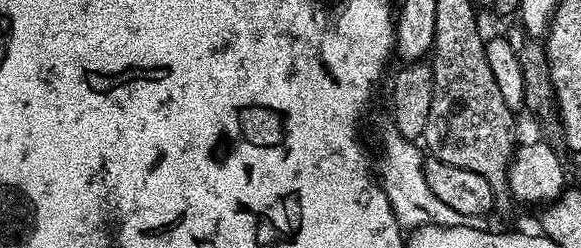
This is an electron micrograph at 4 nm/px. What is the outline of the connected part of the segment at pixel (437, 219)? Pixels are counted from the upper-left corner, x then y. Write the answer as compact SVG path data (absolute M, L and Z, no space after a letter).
M388 128L382 134L382 155L376 158L376 174L382 183L394 209L394 215L403 228L417 228L420 226L467 226L468 228L479 228L480 222L477 218L465 218L456 208L448 208L436 192L428 186L426 179L426 168L424 165L424 154L413 141L405 139L394 128Z

